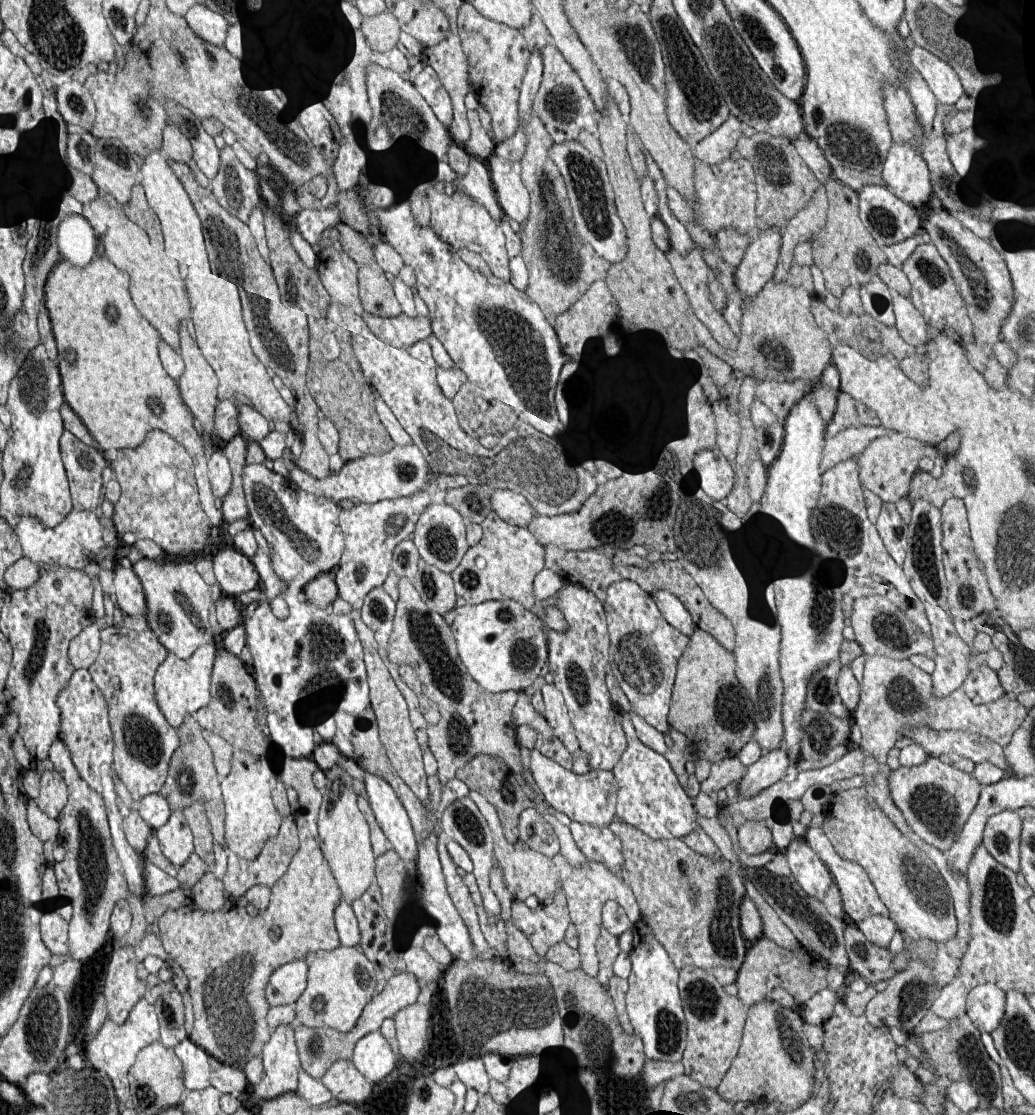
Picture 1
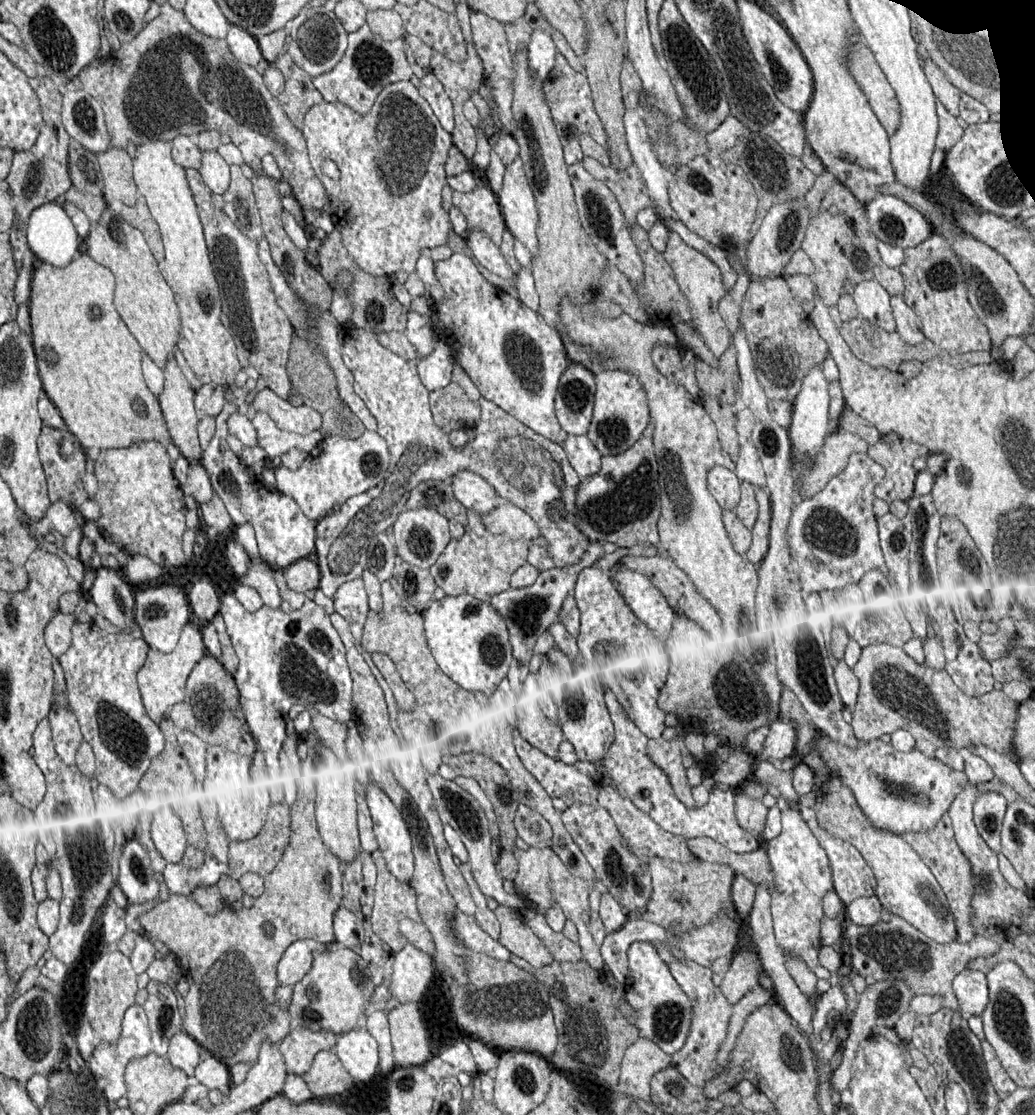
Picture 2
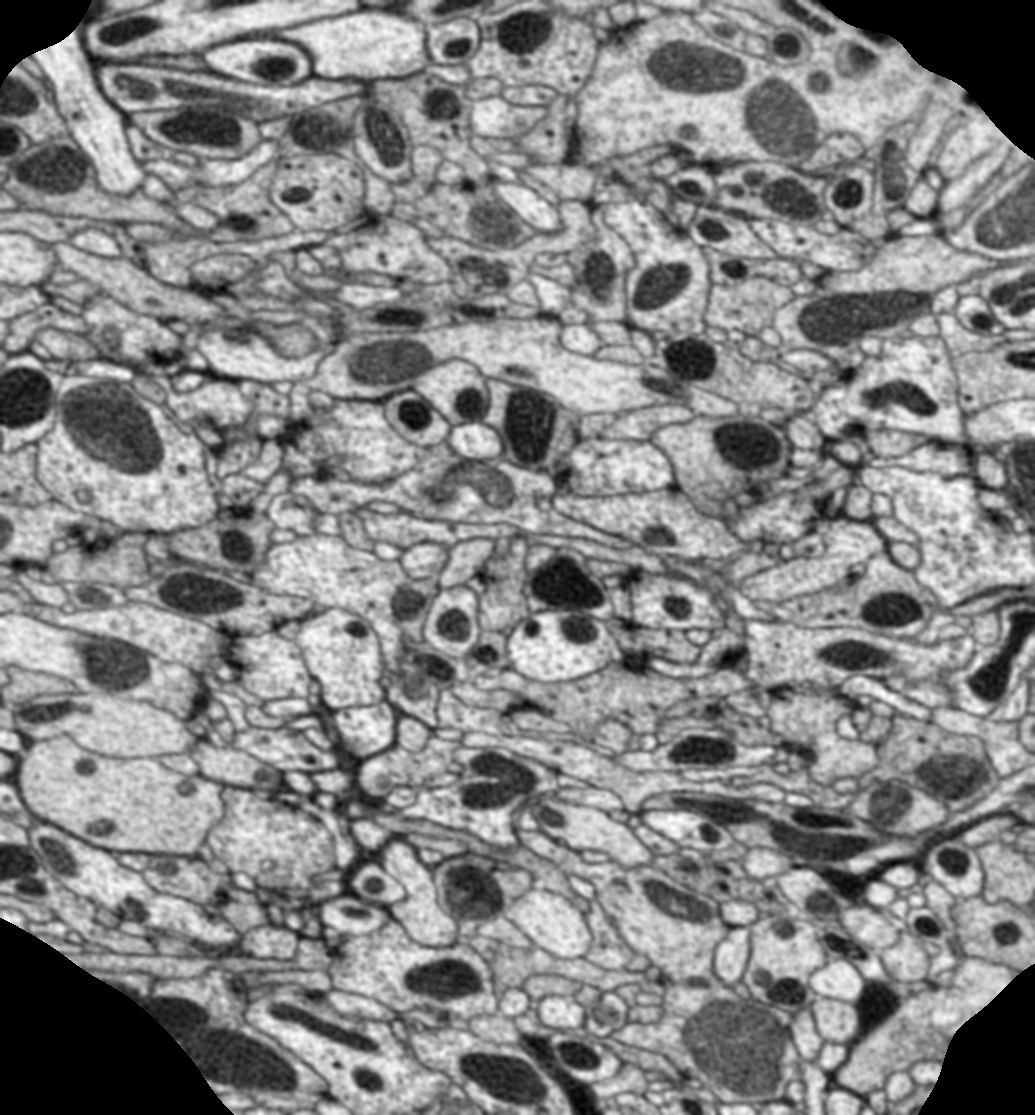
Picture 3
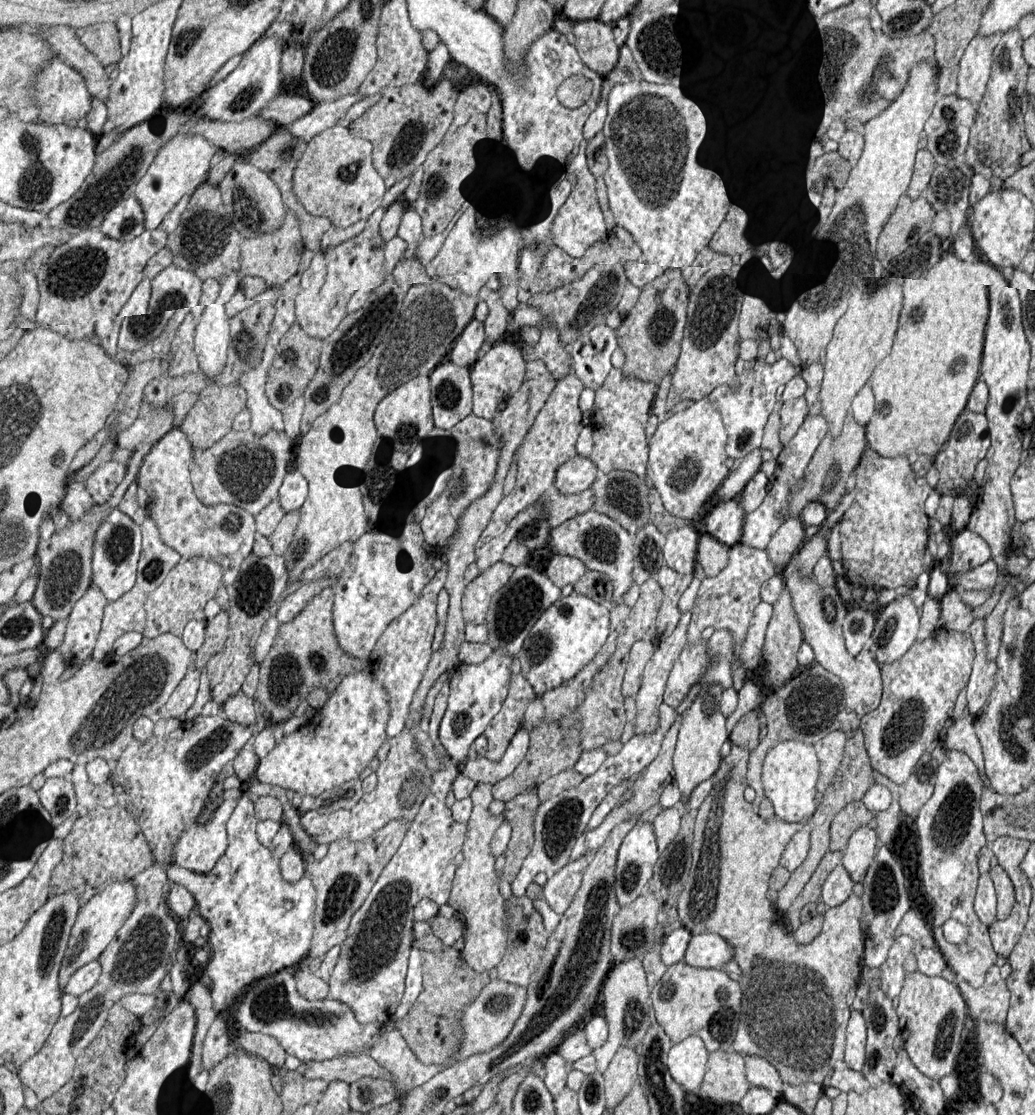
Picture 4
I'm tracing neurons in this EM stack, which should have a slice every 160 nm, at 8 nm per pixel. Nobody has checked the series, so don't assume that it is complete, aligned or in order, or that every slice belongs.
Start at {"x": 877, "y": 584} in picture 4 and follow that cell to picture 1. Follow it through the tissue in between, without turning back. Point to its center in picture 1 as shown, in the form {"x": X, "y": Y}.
{"x": 160, "y": 501}

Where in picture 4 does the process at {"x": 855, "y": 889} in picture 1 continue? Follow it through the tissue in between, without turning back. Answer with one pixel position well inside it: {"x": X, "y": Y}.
{"x": 198, "y": 849}

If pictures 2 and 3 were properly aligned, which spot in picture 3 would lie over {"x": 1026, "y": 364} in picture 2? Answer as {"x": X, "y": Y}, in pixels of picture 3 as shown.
{"x": 639, "y": 19}

